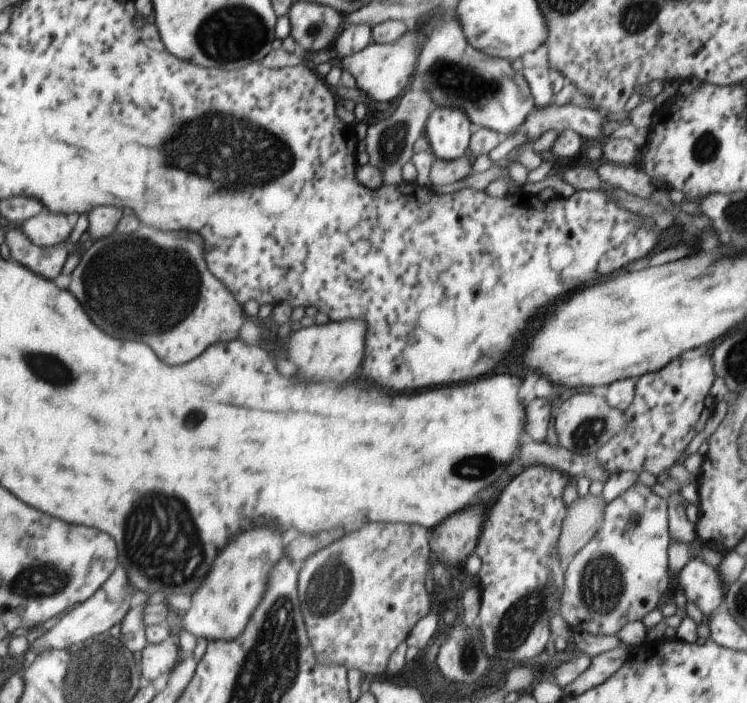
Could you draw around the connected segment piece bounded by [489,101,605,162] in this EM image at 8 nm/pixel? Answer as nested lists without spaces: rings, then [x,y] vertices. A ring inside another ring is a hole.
[[[553,101],[550,102],[550,106],[546,106],[544,109],[538,108],[536,112],[530,114],[525,120],[524,126],[518,128],[516,132],[512,132],[512,134],[504,136],[501,143],[496,147],[496,150],[494,150],[494,152],[496,152],[496,156],[494,156],[494,154],[490,154],[489,158],[492,158],[492,162],[496,162],[498,160],[505,161],[507,154],[512,149],[522,146],[523,144],[533,145],[534,142],[542,136],[542,134],[549,130],[562,132],[562,130],[570,129],[574,130],[574,132],[578,132],[584,140],[596,140],[596,138],[602,134],[602,126],[604,126],[604,121],[605,113],[594,110],[594,108],[576,105],[557,106]]]

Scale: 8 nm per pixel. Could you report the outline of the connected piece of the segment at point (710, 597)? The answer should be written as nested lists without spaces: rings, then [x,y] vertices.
[[[692,558],[686,563],[686,566],[679,572],[678,588],[682,590],[688,601],[698,606],[705,620],[716,610],[723,608],[725,598],[727,597],[722,577],[718,576],[718,569],[706,564],[703,558]]]

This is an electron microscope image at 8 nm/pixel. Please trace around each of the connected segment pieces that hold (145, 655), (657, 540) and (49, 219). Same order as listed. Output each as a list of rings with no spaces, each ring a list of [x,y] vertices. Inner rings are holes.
[[[169,640],[156,644],[148,643],[141,650],[142,670],[140,675],[146,680],[153,681],[155,677],[170,672],[177,666],[178,646]]]
[[[637,482],[608,503],[600,530],[590,542],[581,548],[567,563],[565,592],[560,604],[560,616],[568,622],[573,632],[586,631],[590,634],[616,634],[628,622],[643,620],[656,609],[662,594],[670,586],[670,568],[668,568],[668,548],[672,537],[669,533],[669,502],[654,494],[648,486]],[[636,514],[638,524],[630,526],[630,516]]]
[[[44,210],[40,216],[25,222],[22,229],[34,241],[34,244],[44,248],[54,248],[64,244],[74,232],[68,216],[50,212],[50,210]]]

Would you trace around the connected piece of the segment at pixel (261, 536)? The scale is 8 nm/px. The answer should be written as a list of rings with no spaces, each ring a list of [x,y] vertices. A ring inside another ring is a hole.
[[[256,528],[238,534],[238,540],[232,540],[224,550],[222,556],[218,556],[218,564],[214,564],[214,572],[209,572],[201,586],[191,596],[191,608],[183,612],[182,628],[194,634],[196,638],[206,640],[228,640],[237,639],[241,636],[250,622],[254,610],[262,602],[262,596],[268,586],[268,576],[274,564],[282,558],[282,536],[272,528]]]

